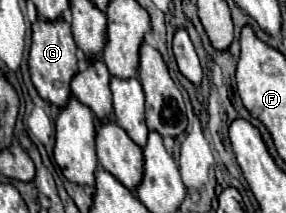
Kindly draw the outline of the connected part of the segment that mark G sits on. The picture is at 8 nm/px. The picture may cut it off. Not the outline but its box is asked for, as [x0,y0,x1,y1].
[28,18,78,106]

